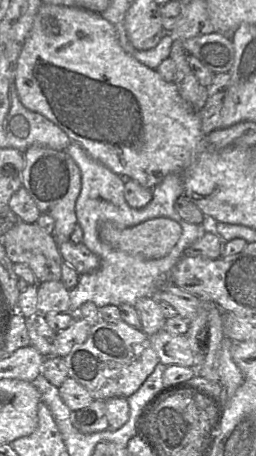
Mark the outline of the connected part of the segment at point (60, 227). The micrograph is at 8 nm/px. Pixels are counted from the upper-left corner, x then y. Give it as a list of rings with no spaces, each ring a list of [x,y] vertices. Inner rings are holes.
[[[31,146],[24,152],[24,160],[22,186],[32,197],[41,214],[54,219],[55,226],[51,234],[58,245],[61,245],[69,240],[78,225],[75,205],[81,191],[81,171],[65,150]]]

